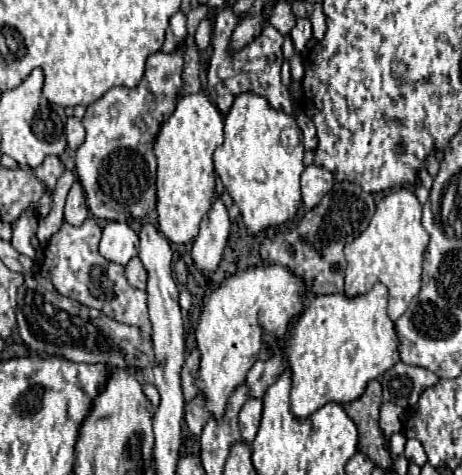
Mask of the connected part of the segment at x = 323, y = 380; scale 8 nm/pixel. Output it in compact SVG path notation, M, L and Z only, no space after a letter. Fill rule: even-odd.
M377 283L365 295L347 299L341 293L335 295L315 295L307 301L309 305L299 315L299 319L287 331L287 345L283 349L283 359L291 371L291 413L295 419L305 421L313 411L321 409L325 403L351 403L361 397L367 383L387 369L391 369L399 361L397 353L397 337L393 323L387 317L387 287Z

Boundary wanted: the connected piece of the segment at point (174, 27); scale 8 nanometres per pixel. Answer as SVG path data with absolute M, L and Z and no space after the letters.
M177 11L171 21L169 21L169 29L167 29L167 37L165 37L165 43L161 47L161 51L169 53L173 51L177 45L181 45L187 37L187 15L183 11Z

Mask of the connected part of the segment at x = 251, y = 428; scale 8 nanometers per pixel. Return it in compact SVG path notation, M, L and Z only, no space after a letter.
M247 399L247 403L243 405L243 409L239 413L239 427L241 427L241 435L243 435L245 443L253 443L253 439L259 431L261 415L263 415L261 399Z

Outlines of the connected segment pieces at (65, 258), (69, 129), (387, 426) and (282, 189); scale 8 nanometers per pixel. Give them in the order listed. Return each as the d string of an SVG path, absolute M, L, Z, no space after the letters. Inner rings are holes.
M87 217L81 227L73 227L69 223L61 223L61 229L49 239L45 247L45 259L41 265L41 275L49 277L53 287L81 305L89 309L97 309L119 323L127 323L133 327L141 327L149 331L149 315L147 315L147 295L141 289L129 287L125 279L125 269L117 263L111 263L99 255L99 239L101 227L93 217Z
M69 117L67 119L65 133L67 133L67 145L71 149L77 149L85 141L85 127L81 125L81 121L77 117Z
M383 403L381 407L381 417L379 417L379 427L383 429L385 439L389 441L389 437L393 433L399 433L403 429L403 409L399 405L393 403Z
M241 93L235 97L235 103L225 117L225 141L213 155L215 171L239 207L247 233L253 237L269 227L293 221L301 207L299 177L305 169L305 151L301 137L293 149L281 143L281 131L287 127L299 127L295 115L271 109L259 95Z

